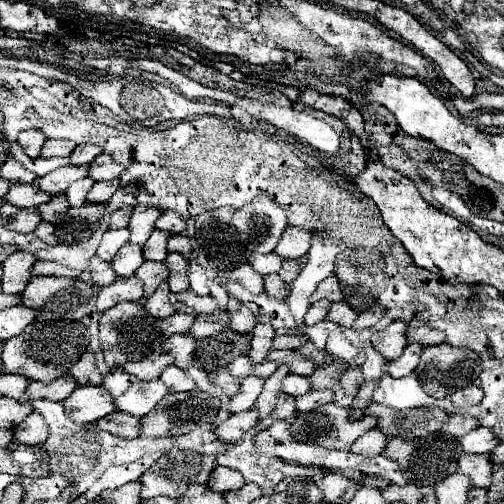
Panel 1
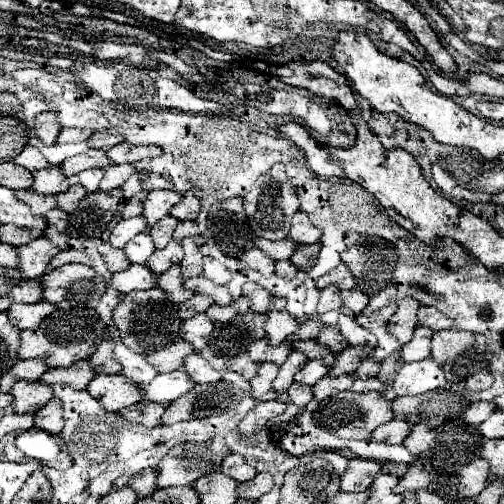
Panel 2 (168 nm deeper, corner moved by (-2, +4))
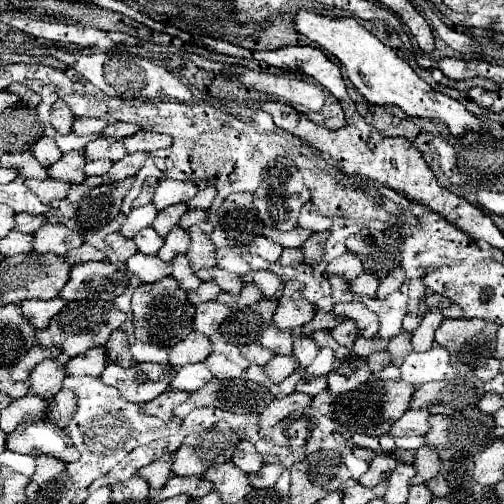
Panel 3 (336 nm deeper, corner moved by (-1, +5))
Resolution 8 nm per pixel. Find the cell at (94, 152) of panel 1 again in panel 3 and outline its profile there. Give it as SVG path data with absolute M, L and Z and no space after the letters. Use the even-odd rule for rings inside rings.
M111 122L105 130L103 136L113 136L113 138L127 138L129 134L135 134L137 130L141 130L137 124L131 122Z

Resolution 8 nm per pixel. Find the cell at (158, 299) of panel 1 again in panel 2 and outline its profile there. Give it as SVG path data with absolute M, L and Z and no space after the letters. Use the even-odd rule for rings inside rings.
M178 265L170 267L166 273L160 275L158 287L166 293L166 297L168 297L172 303L184 303L186 299L192 297L190 291L182 289L182 277L180 277L180 267L178 267Z

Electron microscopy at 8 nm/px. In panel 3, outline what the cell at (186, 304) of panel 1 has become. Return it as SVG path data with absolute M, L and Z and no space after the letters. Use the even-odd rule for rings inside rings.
M217 266L199 270L197 276L199 276L199 280L203 280L203 282L215 282L215 284L219 284L219 288L221 288L223 292L229 292L229 294L237 294L237 292L241 292L241 288L243 288L241 276L237 276L237 274L233 274L233 272L227 272L227 270L221 270L221 268L217 268Z

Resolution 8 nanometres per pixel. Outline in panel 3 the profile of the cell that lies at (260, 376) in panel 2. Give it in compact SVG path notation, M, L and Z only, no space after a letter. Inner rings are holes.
M277 354L273 356L267 364L265 364L265 374L273 380L273 382L283 382L287 376L291 376L295 370L299 368L295 356L283 356L283 354Z

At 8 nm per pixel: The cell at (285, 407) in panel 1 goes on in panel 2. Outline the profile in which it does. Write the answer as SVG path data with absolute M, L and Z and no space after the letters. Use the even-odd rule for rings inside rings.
M292 383L288 389L288 397L296 407L304 407L312 399L312 389L306 385L296 385Z

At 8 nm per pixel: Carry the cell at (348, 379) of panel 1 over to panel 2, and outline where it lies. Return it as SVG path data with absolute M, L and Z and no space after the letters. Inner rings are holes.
M372 357L360 361L360 367L356 369L358 379L368 379L368 377L376 377L376 375L378 375L378 363Z

